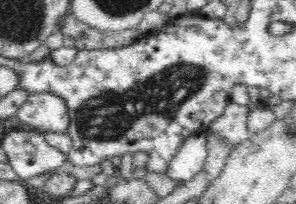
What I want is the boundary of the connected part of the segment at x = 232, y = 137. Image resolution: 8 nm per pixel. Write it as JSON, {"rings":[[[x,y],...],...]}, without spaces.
{"rings":[[[229,101],[223,115],[212,122],[210,128],[215,132],[221,133],[225,138],[225,142],[229,142],[235,147],[243,139],[247,139],[247,135],[250,135],[246,131],[247,117],[249,117],[248,106]]]}

